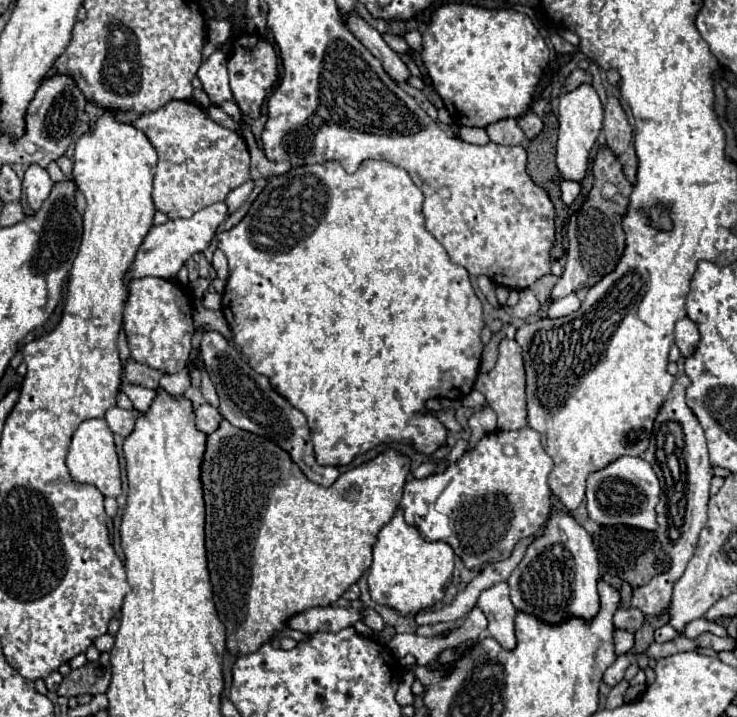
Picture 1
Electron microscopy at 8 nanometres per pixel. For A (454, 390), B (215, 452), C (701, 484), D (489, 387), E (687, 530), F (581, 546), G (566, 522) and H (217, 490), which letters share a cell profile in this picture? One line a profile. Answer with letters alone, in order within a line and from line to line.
A
B H
C E
D
F G

